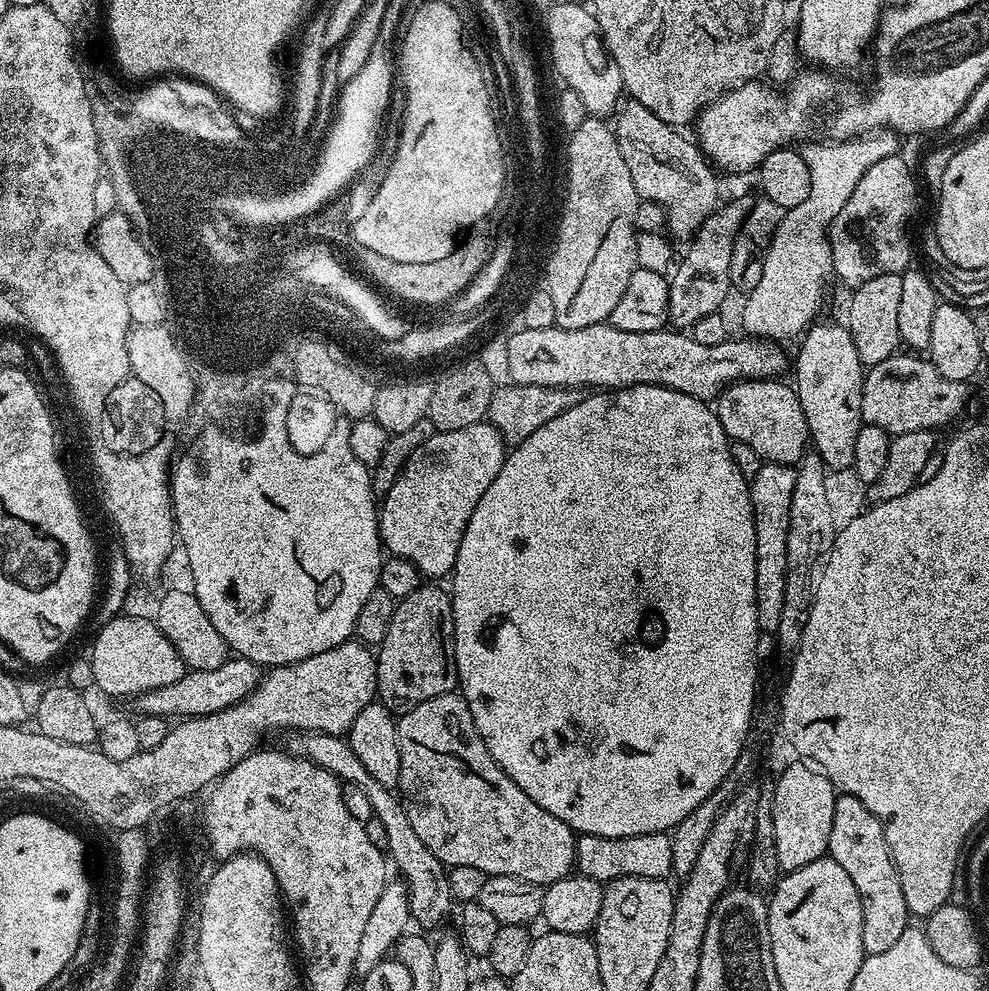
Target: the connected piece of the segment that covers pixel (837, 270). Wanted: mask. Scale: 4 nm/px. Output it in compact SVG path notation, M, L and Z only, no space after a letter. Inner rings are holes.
M900 154L886 157L866 170L828 228L832 271L848 290L861 288L870 278L878 278L878 274L906 272L913 263L908 219L916 208L916 180L911 166L902 157Z

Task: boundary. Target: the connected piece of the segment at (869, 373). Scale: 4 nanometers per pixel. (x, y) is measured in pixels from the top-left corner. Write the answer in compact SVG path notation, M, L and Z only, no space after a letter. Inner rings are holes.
M897 354L886 358L886 362L871 365L864 373L862 421L886 430L889 437L940 430L968 404L969 385L965 381L946 378L923 355L908 355L912 356Z

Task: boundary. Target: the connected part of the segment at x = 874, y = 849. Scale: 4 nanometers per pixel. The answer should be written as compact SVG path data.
M837 795L834 806L834 826L830 826L830 842L827 855L831 856L854 882L862 902L862 946L869 956L890 950L902 930L910 927L910 913L906 898L902 898L902 886L896 873L896 863L886 846L886 834L880 820L862 802L853 796Z

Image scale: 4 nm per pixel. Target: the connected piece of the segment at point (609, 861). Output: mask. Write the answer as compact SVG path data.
M668 832L638 834L622 838L585 836L583 834L576 837L575 867L578 869L579 875L589 876L601 882L611 882L627 876L668 880L673 875L673 862L672 837Z

